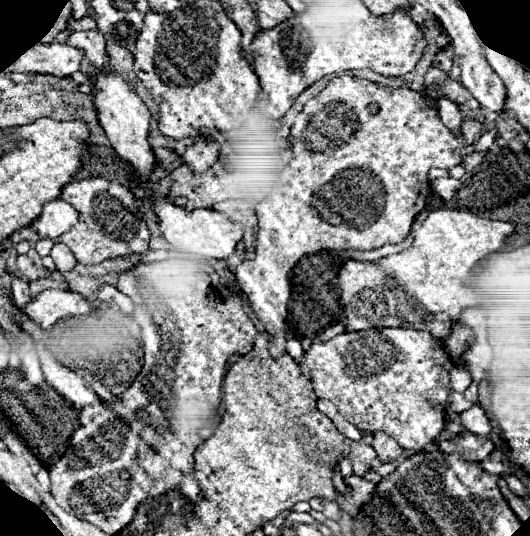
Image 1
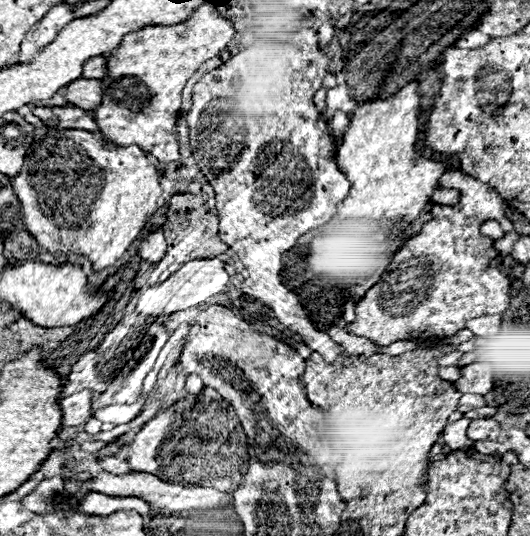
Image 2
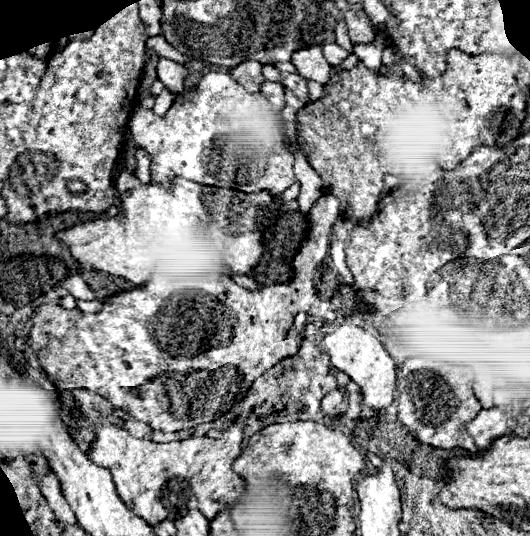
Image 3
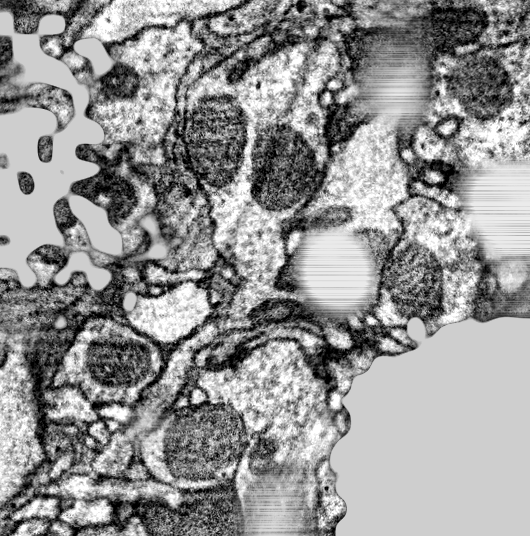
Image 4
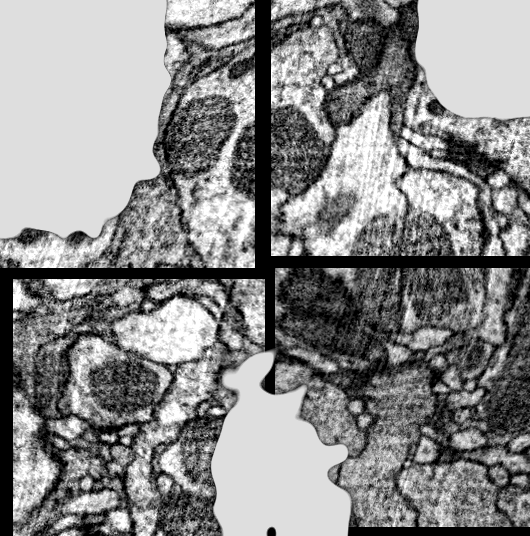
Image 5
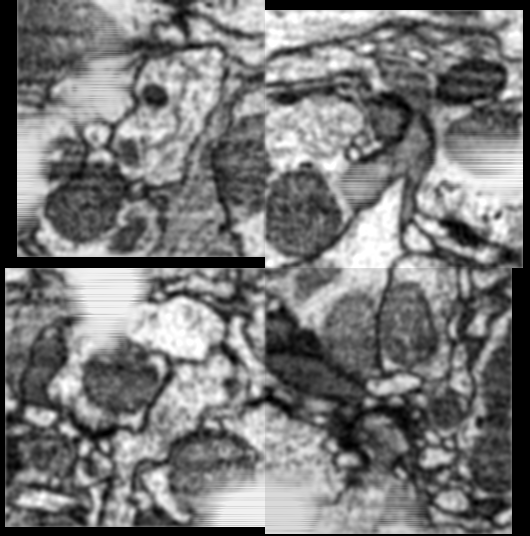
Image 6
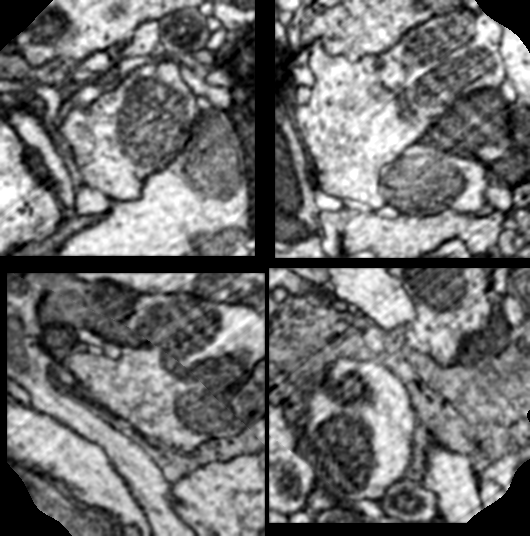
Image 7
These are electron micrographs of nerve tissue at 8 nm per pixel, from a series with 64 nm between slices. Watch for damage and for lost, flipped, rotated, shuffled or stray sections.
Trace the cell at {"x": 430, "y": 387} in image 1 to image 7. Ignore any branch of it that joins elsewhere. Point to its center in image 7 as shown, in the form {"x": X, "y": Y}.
{"x": 128, "y": 133}

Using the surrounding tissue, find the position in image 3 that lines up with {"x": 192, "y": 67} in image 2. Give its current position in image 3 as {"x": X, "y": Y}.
{"x": 142, "y": 442}

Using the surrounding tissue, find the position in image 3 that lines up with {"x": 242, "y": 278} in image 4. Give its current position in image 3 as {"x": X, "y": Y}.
{"x": 299, "y": 319}

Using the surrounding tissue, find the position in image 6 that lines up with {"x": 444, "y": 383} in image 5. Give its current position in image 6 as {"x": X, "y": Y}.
{"x": 423, "y": 431}

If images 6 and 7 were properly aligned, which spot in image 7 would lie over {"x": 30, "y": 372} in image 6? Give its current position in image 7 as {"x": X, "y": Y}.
{"x": 487, "y": 347}

